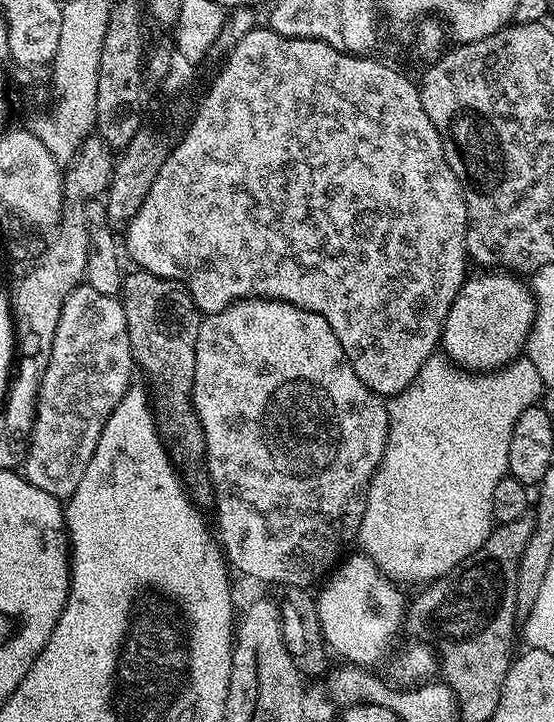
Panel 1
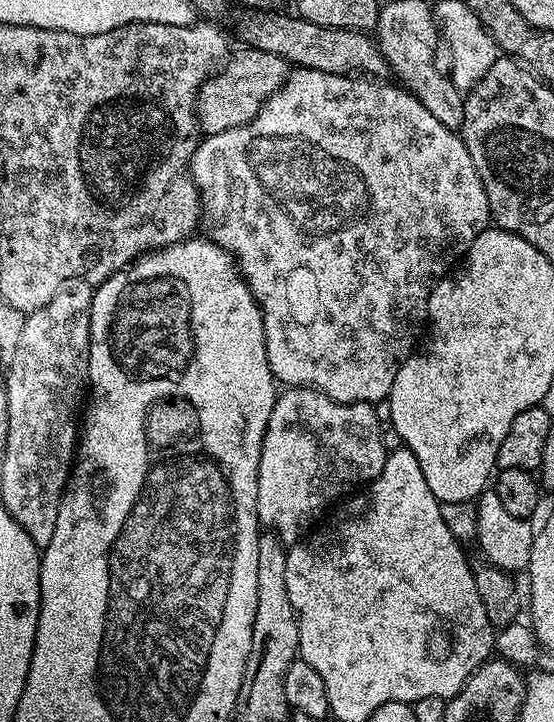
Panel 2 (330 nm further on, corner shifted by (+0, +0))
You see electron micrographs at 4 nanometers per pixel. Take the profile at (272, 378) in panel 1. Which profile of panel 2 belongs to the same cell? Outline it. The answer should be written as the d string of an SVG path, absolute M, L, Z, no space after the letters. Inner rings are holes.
M285 387L283 391L277 395L274 402L274 410L270 410L270 418L266 426L266 434L262 438L262 454L258 462L258 514L261 525L265 529L271 530L284 541L285 545L291 546L301 539L309 531L308 527L339 498L343 492L351 490L355 484L371 485L372 481L378 478L378 474L382 474L382 466L386 462L389 449L384 448L384 440L380 437L380 420L376 417L377 409L371 404L343 404L334 398L330 398L326 394L322 394L317 388L294 388Z

